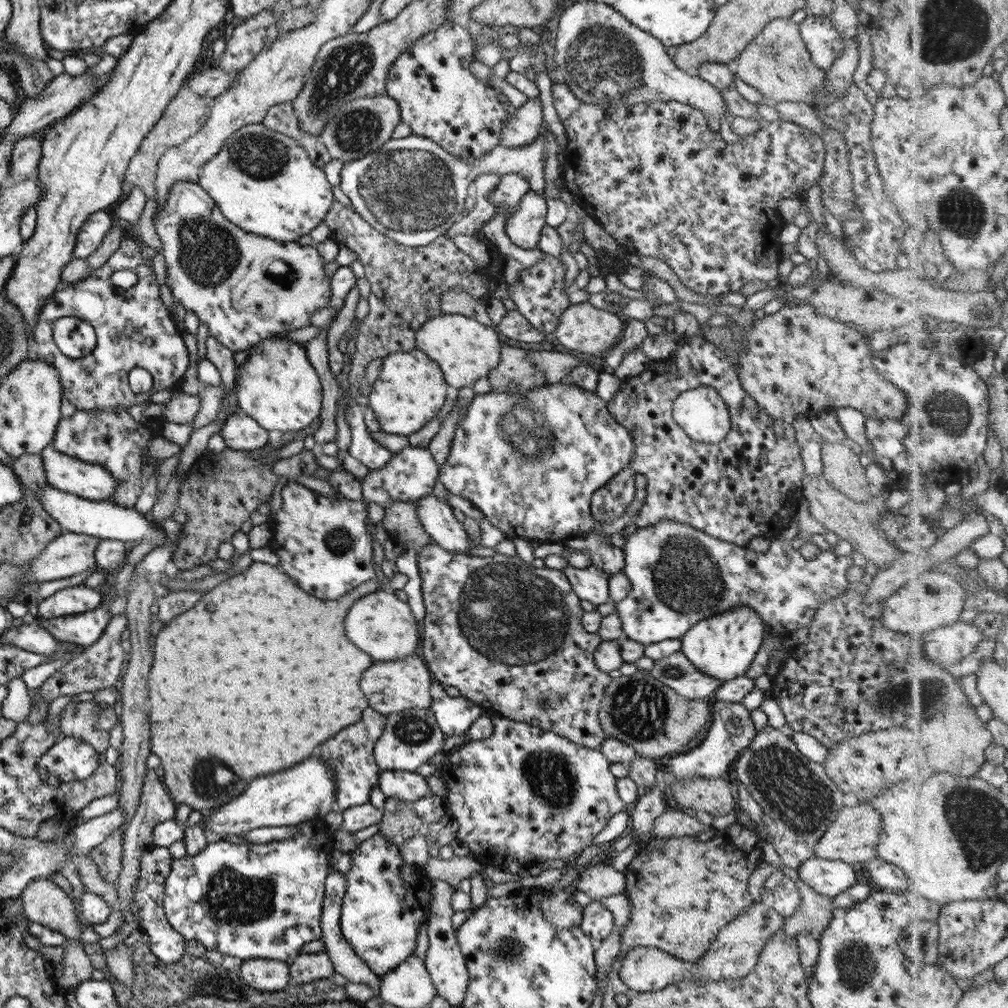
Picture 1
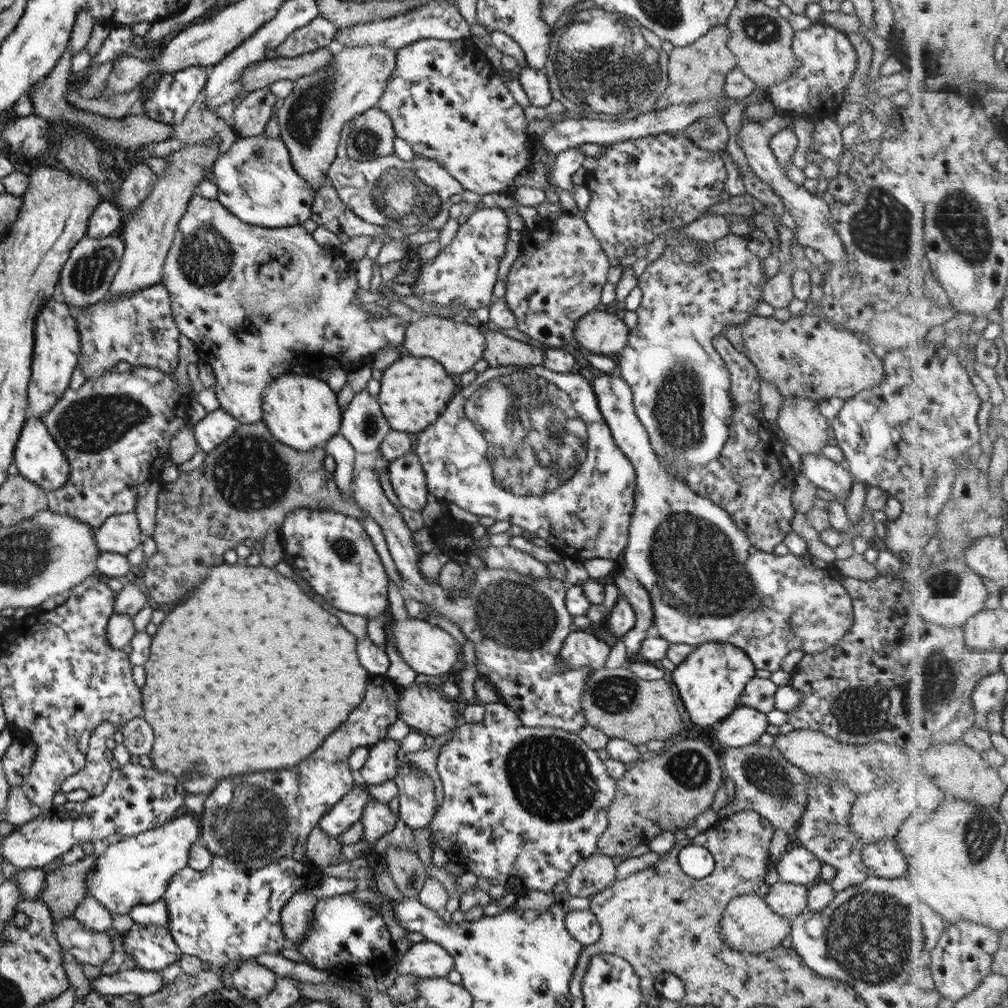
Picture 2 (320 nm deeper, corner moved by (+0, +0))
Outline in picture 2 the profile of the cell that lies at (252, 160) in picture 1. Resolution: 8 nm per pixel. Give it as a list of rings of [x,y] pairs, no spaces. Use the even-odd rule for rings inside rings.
[[[237,137],[229,150],[217,155],[211,168],[217,195],[214,200],[244,223],[265,228],[301,225],[311,217],[315,190],[293,171],[279,137]]]

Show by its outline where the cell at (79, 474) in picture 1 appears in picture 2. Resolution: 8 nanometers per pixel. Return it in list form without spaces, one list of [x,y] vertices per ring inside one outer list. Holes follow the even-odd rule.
[[[40,420],[24,421],[15,443],[12,462],[15,464],[19,475],[36,484],[45,492],[67,485],[67,461],[64,459],[63,453],[57,448],[46,426]]]

